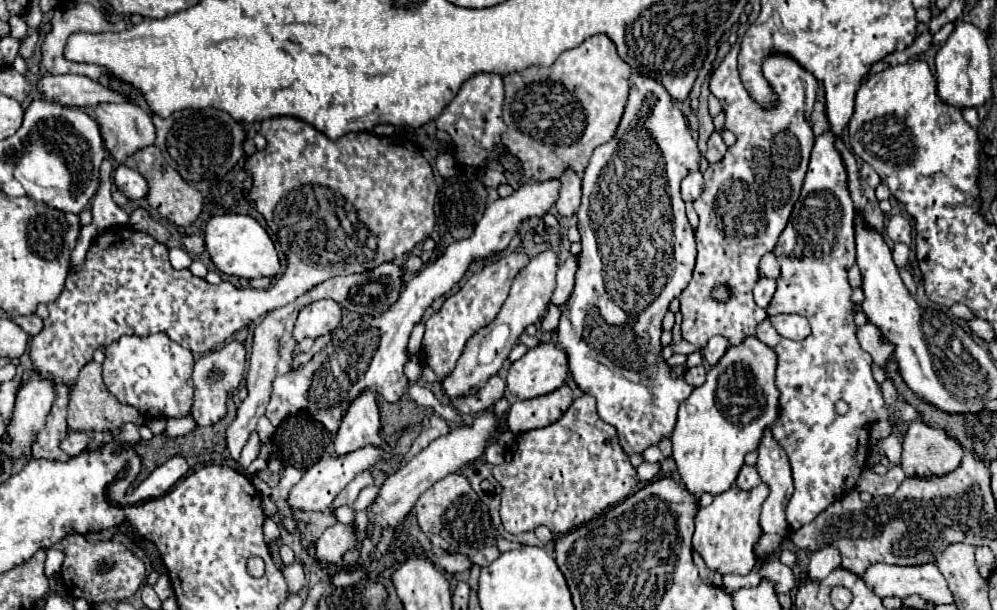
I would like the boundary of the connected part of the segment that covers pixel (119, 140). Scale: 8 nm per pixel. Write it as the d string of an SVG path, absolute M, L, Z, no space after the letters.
M101 103L95 109L95 119L109 155L123 163L143 147L155 143L155 125L151 113L131 103Z

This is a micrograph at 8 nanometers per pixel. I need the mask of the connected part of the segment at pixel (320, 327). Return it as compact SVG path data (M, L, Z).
M333 299L315 301L299 313L295 329L293 329L293 337L297 343L307 337L317 339L321 335L331 333L339 325L339 321L341 321L339 303L335 303Z

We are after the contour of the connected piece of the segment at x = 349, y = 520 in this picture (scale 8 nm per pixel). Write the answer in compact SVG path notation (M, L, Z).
M339 507L339 511L333 513L339 523L345 523L345 525L355 525L355 509L353 507Z

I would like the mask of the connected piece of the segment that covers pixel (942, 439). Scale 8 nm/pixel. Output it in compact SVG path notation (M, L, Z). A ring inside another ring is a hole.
M911 423L905 441L901 465L907 477L931 477L945 475L959 467L963 449L957 441L945 435L941 429L931 429L925 423Z

